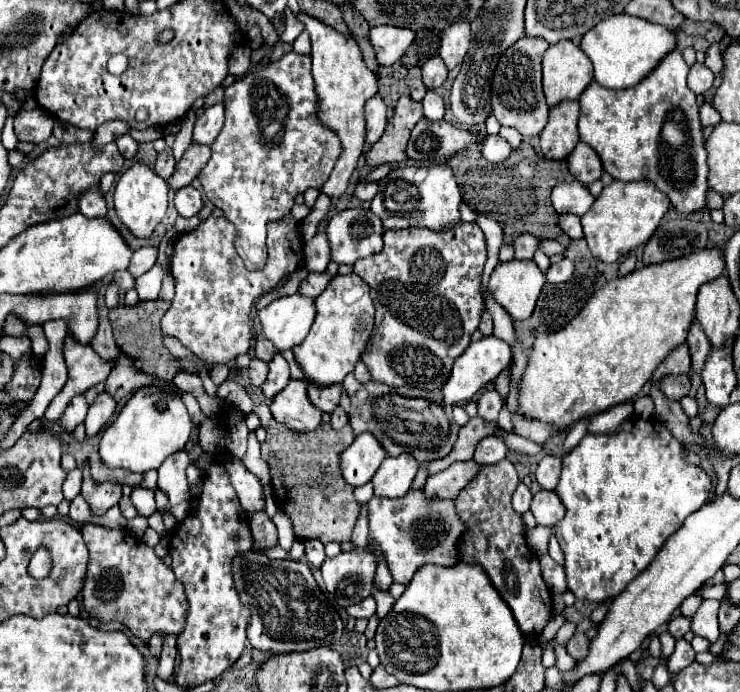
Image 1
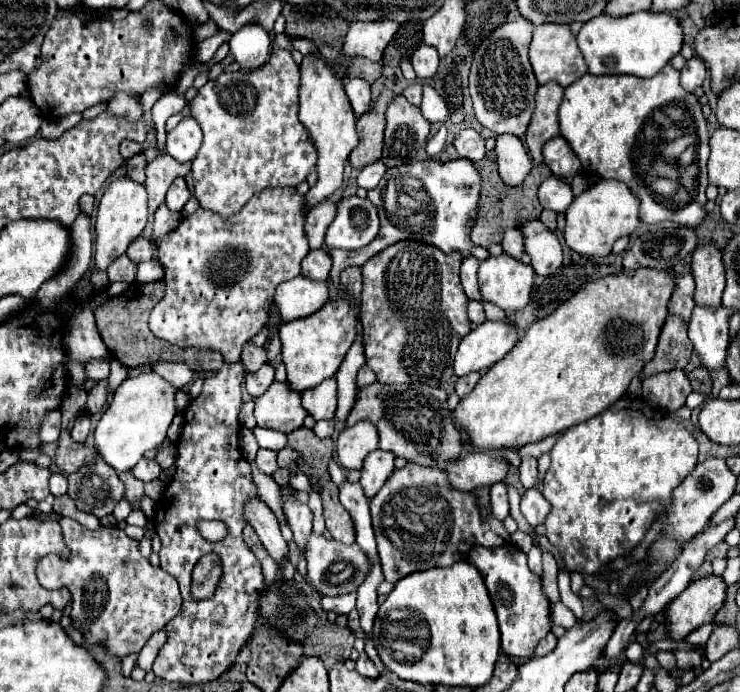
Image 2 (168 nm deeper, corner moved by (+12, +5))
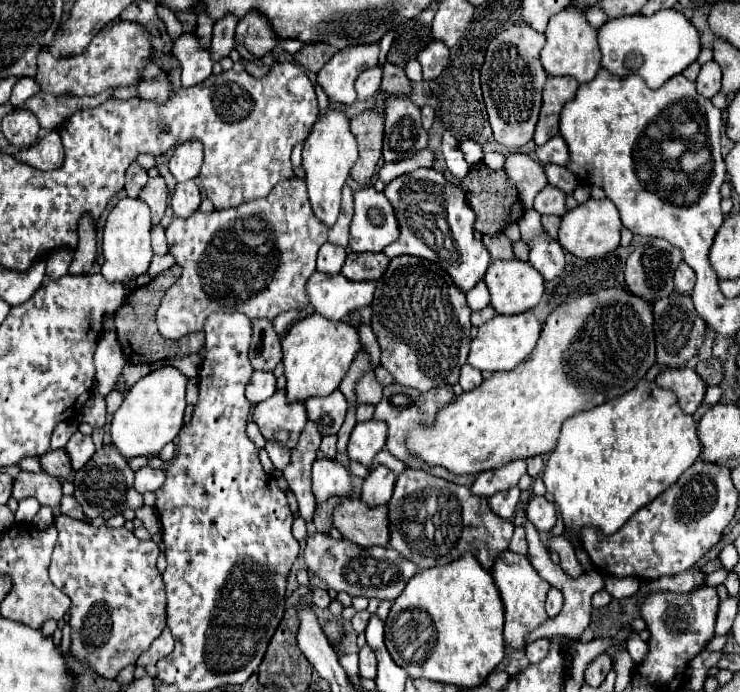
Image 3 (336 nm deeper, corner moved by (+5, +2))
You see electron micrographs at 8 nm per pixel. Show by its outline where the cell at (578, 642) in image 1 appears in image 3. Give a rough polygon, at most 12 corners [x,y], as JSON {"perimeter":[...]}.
{"perimeter":[[537,639],[525,647],[531,663],[539,663],[549,653],[549,639]]}

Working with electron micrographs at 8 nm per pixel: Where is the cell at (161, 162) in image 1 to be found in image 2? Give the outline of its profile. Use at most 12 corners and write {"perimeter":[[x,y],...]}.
{"perimeter":[[142,154],[126,162],[126,174],[144,182],[146,160]]}

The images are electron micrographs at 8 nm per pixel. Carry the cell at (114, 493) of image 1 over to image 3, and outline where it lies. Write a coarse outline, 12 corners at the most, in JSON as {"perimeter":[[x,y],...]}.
{"perimeter":[[113,445],[73,479],[87,517],[139,509],[133,471]]}

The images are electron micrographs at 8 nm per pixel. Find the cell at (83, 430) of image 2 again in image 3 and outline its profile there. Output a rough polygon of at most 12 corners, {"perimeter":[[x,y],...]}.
{"perimeter":[[77,433],[65,451],[73,469],[81,467],[95,453],[91,435]]}

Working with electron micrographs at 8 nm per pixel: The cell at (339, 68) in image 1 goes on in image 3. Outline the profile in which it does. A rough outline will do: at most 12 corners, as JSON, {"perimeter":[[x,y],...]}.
{"perimeter":[[329,107],[303,143],[311,207],[329,227],[359,157],[351,119]]}

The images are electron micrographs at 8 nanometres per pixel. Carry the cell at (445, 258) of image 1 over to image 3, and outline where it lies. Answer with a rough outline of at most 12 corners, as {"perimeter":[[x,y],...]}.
{"perimeter":[[393,257],[371,329],[419,391],[457,383],[471,309],[447,271]]}

